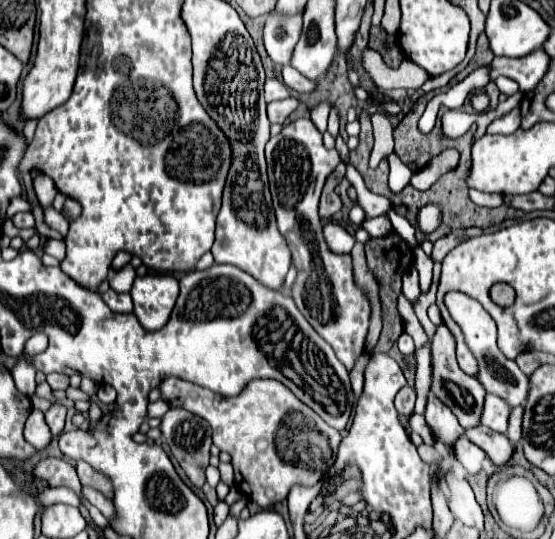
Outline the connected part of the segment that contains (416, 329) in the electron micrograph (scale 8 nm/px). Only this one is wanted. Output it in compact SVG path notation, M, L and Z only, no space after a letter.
M404 296L398 298L398 308L400 308L400 314L404 318L404 332L408 332L414 338L416 348L422 348L422 346L430 344L430 340L426 338L426 332L424 332L422 324L418 322L418 318L416 318L416 314L412 310L412 304Z

